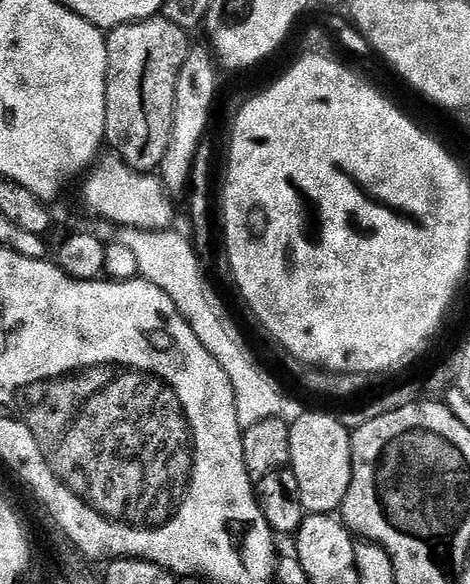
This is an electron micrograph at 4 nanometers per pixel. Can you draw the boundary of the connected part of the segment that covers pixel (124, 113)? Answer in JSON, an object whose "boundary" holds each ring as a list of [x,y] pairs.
{"boundary":[[[161,16],[146,18],[142,22],[129,22],[127,26],[118,26],[106,34],[106,47],[108,48],[108,72],[106,73],[106,141],[105,145],[113,153],[124,160],[133,170],[141,174],[148,174],[157,171],[164,160],[164,152],[168,152],[168,140],[172,132],[172,120],[174,119],[174,97],[176,96],[176,80],[180,76],[180,68],[188,56],[192,45],[191,35],[181,30],[176,24]]]}

